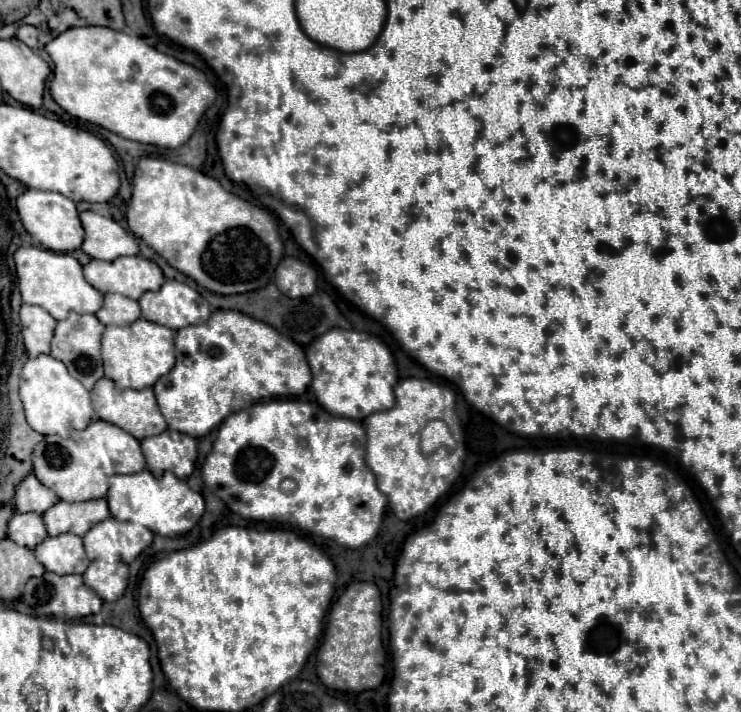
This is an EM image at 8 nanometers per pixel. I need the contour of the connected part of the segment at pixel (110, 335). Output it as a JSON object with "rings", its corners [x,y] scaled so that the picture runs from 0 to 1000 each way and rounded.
{"rings":[[[186,448],[178,456],[146,456],[138,473],[140,524],[162,544],[205,544],[221,524],[235,515],[235,465],[213,454]]]}

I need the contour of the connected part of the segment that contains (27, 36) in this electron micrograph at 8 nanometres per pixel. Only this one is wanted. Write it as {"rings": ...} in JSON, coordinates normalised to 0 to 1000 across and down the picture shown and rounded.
{"rings":[[[27,35],[22,52],[24,52],[27,58],[32,58],[38,66],[46,69],[46,66],[49,66],[49,58],[51,58],[51,41],[43,38],[43,35]]]}

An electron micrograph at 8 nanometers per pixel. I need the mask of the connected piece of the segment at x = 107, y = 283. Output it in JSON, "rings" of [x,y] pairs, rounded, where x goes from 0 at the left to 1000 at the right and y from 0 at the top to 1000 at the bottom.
{"rings":[[[192,358],[154,367],[124,364],[113,372],[113,389],[135,412],[162,412],[175,420],[189,420],[197,409],[211,409],[221,397],[216,375]]]}

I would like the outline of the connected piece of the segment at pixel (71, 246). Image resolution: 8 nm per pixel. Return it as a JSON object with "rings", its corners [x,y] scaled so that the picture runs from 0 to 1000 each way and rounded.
{"rings":[[[35,265],[24,282],[24,302],[30,316],[35,319],[35,324],[62,350],[78,353],[78,355],[94,355],[108,350],[111,338],[113,338],[113,322],[111,313],[105,308],[105,296],[103,288],[81,274],[81,271],[70,271],[70,268],[49,268],[49,265]]]}

